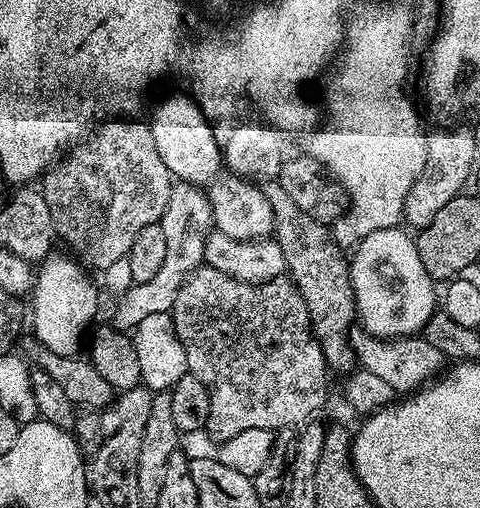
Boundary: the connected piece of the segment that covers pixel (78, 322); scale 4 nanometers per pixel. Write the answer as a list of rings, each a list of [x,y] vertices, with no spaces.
[[[58,254],[47,255],[36,271],[32,290],[32,298],[34,297],[32,334],[53,353],[77,356],[80,351],[78,346],[81,343],[83,346],[91,330],[90,322],[98,315],[98,291],[94,288],[93,281],[85,275],[87,272],[77,258],[69,254],[66,254],[67,256]]]

